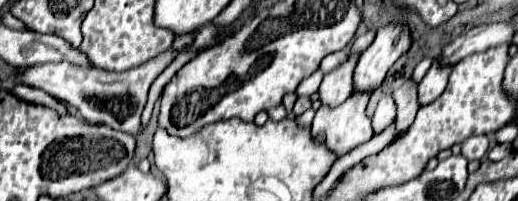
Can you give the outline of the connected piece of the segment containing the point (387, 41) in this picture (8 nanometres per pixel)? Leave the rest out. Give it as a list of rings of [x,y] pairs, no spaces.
[[[388,23],[384,25],[372,45],[360,55],[360,61],[354,71],[354,91],[364,91],[364,89],[376,89],[388,69],[410,49],[412,37],[410,29],[406,23]]]

